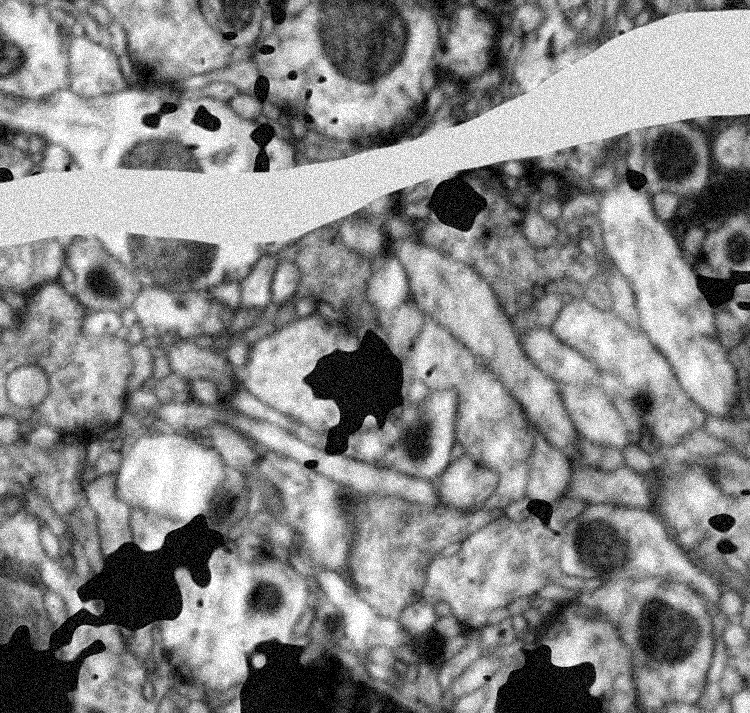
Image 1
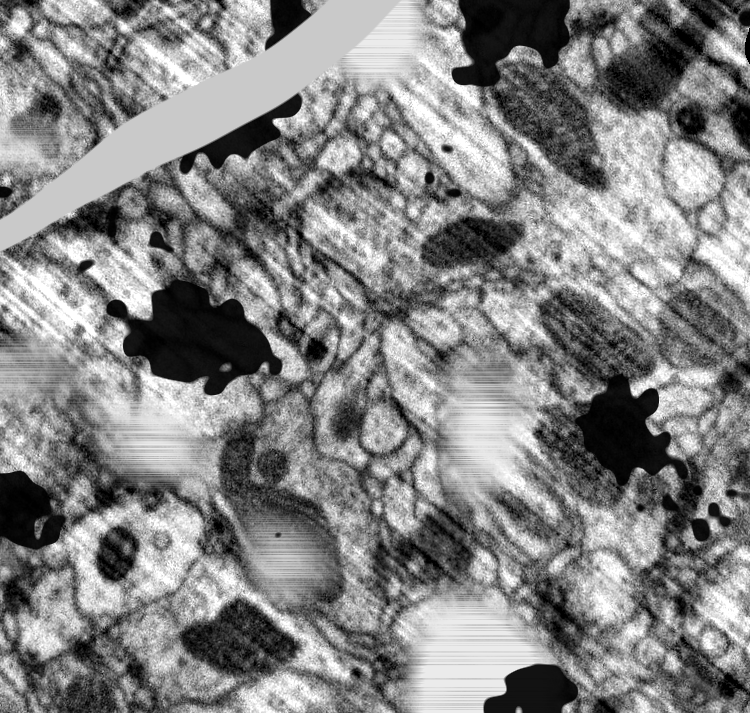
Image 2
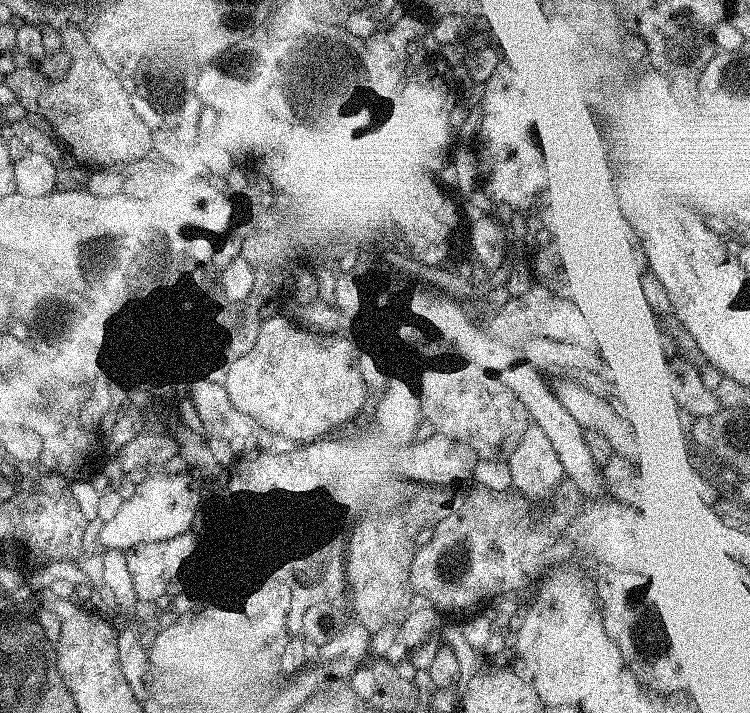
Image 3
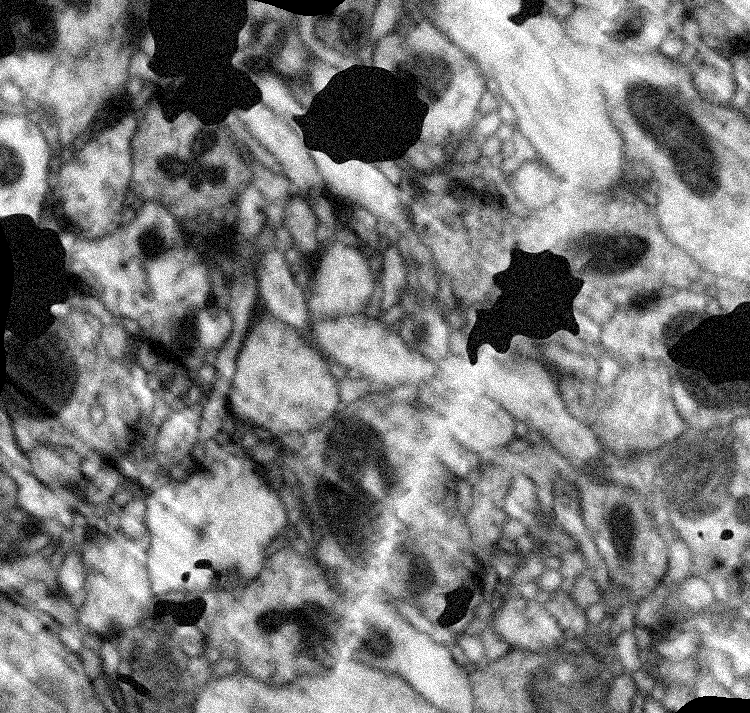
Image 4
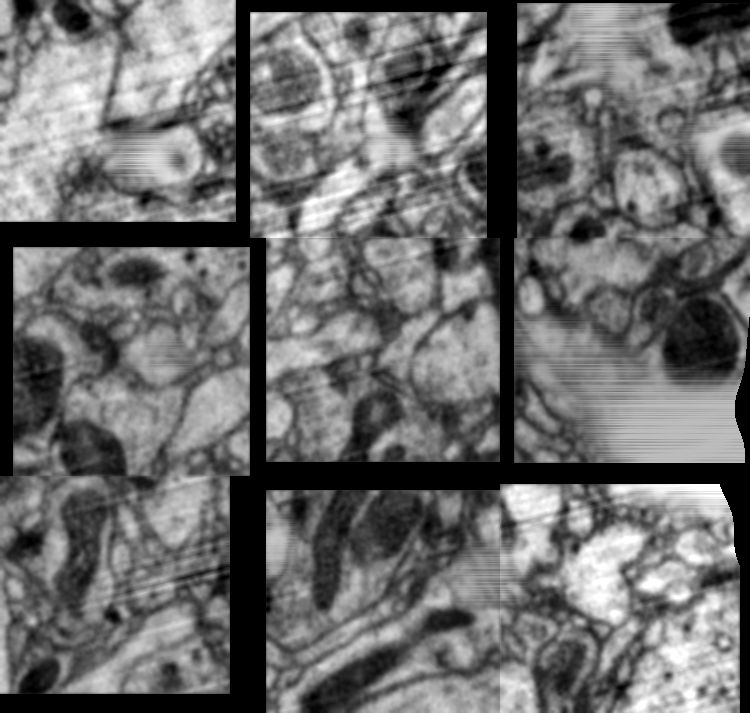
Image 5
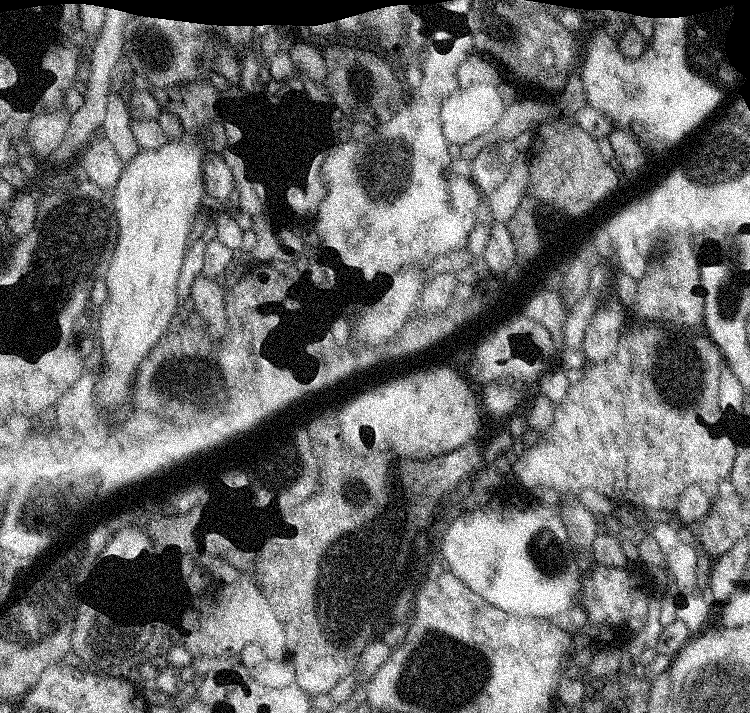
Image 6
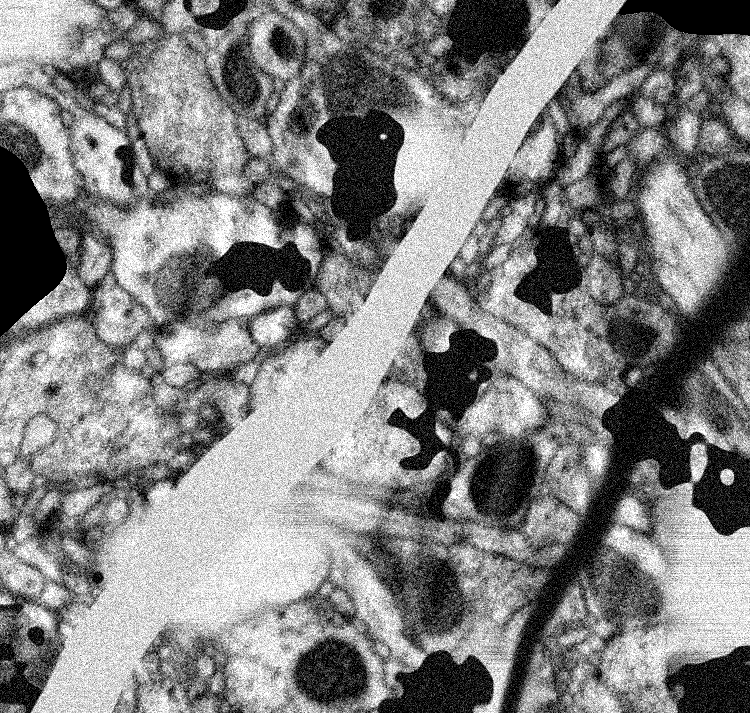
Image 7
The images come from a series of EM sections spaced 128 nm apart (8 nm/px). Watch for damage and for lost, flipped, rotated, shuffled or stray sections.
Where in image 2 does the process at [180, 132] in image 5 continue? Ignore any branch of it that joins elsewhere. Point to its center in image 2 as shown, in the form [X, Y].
[412, 176]

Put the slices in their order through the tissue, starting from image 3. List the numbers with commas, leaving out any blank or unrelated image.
3, 1, 7, 6, 2, 4, 5

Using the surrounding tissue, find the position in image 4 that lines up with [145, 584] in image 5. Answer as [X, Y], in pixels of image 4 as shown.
[564, 591]

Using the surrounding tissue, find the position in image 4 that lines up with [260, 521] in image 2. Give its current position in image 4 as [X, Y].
[348, 522]

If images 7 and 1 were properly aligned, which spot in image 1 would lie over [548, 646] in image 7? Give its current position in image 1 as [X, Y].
[517, 604]

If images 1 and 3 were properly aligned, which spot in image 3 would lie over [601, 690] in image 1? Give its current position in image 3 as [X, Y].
[588, 690]

